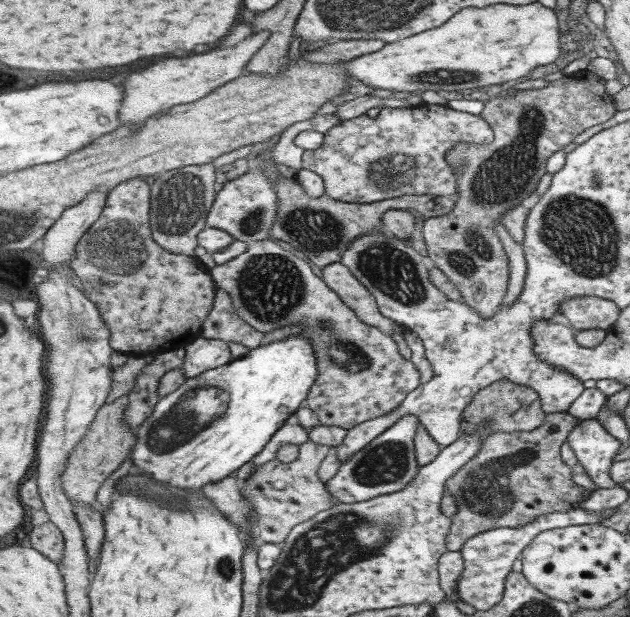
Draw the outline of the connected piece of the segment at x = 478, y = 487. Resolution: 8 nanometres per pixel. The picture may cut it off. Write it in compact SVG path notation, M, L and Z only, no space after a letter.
M566 411L557 412L546 414L541 425L531 431L497 431L485 436L480 443L479 452L447 483L447 491L456 497L459 505L456 516L452 517L452 532L449 533L447 542L448 551L461 551L465 542L489 529L519 529L518 527L531 523L537 516L566 512L579 507L582 491L573 484L570 467L559 457L561 443L566 441L567 434L577 423L577 419Z

